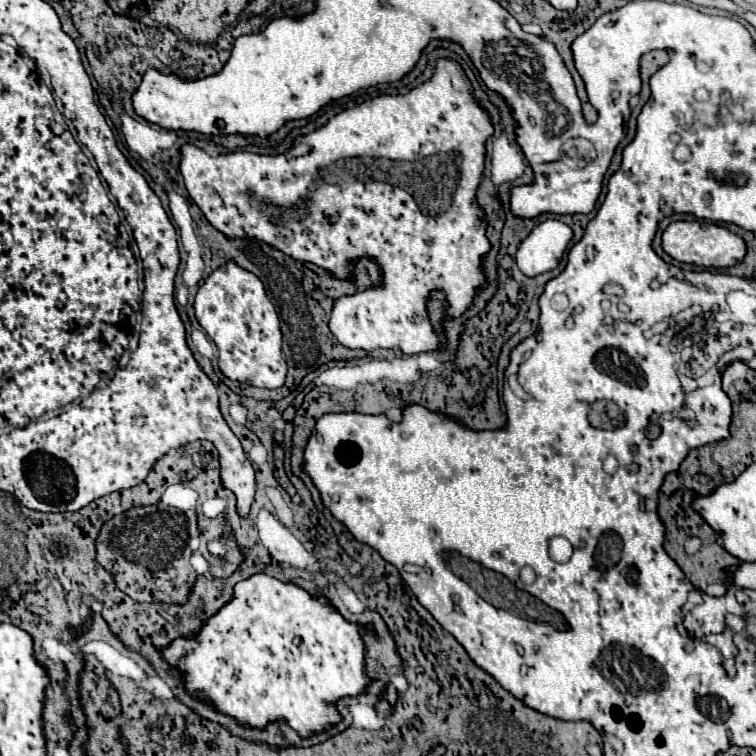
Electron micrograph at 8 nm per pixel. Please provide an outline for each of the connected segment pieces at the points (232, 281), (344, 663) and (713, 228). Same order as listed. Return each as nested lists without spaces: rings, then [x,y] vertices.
[[[234,261],[218,267],[200,285],[194,299],[194,315],[216,345],[220,371],[228,379],[264,389],[280,389],[284,385],[286,361],[282,357],[280,319],[256,275],[242,271]]]
[[[264,573],[250,575],[234,585],[232,599],[206,619],[192,637],[176,637],[162,649],[162,657],[176,671],[186,693],[234,717],[244,727],[264,729],[274,721],[286,721],[302,739],[326,733],[340,723],[336,701],[368,691],[370,679],[364,671],[366,645],[362,627],[346,621],[326,597],[312,597],[294,583],[284,583]]]
[[[676,221],[670,223],[662,235],[662,249],[676,261],[698,265],[698,267],[714,267],[724,269],[738,265],[746,255],[746,243],[736,233],[730,233],[726,227],[716,223],[700,223],[700,221]]]

